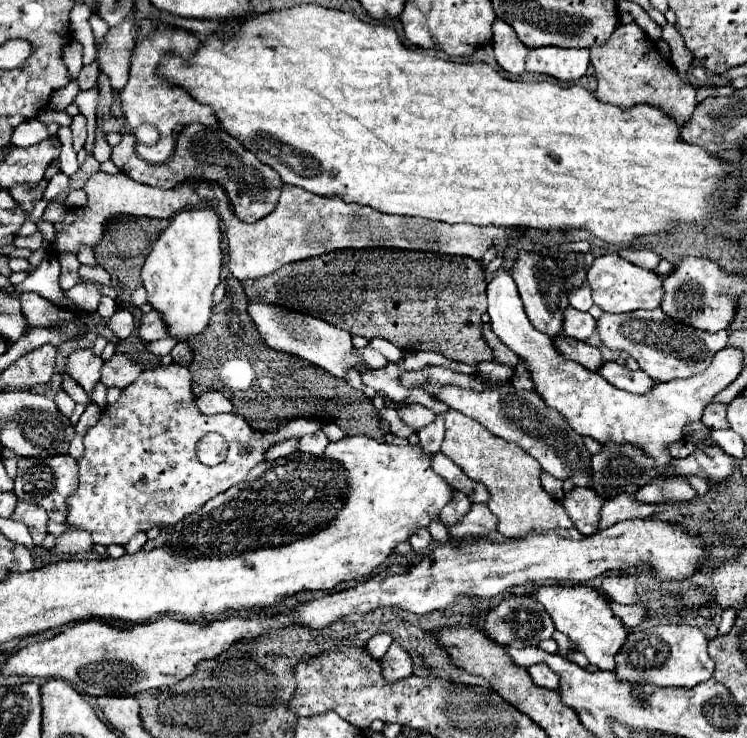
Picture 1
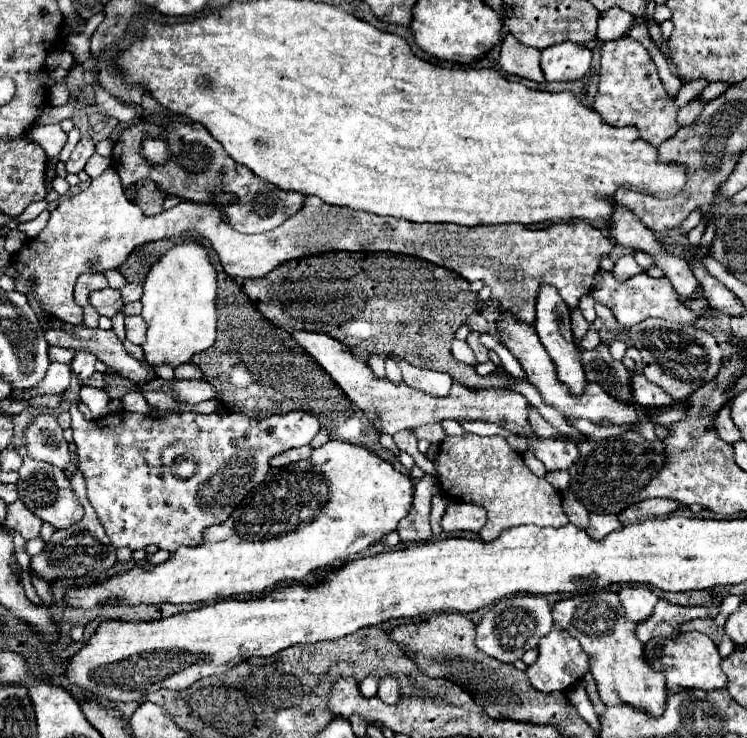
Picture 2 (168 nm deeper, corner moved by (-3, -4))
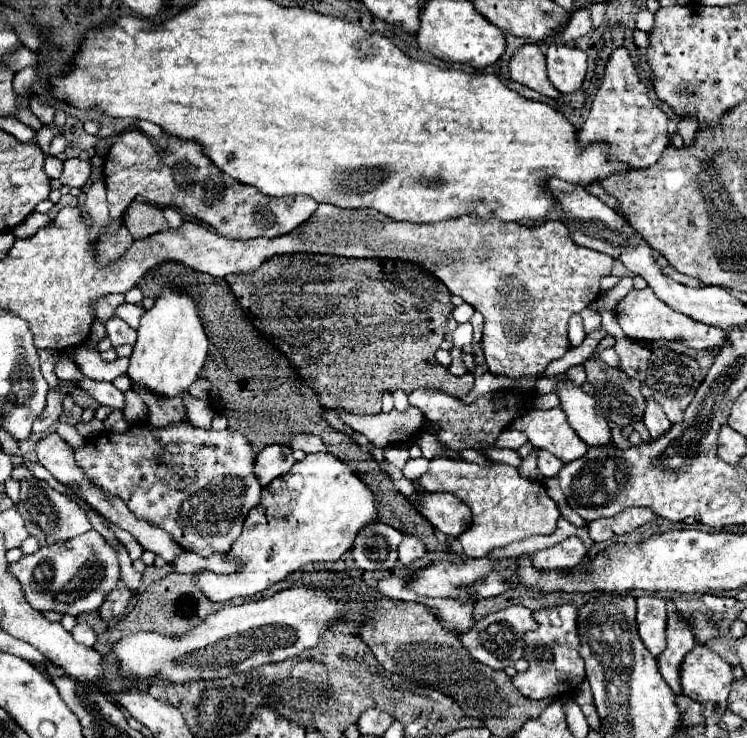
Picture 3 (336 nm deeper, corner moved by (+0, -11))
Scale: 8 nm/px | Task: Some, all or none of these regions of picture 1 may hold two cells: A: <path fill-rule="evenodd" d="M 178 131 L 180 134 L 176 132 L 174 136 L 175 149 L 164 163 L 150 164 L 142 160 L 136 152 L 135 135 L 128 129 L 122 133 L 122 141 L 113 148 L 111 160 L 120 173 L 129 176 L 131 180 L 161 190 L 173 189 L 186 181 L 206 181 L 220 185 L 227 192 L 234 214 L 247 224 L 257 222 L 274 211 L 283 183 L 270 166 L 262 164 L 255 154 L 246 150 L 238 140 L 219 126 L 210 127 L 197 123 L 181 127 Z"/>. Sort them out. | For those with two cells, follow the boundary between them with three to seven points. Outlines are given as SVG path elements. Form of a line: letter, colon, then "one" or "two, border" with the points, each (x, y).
A: one

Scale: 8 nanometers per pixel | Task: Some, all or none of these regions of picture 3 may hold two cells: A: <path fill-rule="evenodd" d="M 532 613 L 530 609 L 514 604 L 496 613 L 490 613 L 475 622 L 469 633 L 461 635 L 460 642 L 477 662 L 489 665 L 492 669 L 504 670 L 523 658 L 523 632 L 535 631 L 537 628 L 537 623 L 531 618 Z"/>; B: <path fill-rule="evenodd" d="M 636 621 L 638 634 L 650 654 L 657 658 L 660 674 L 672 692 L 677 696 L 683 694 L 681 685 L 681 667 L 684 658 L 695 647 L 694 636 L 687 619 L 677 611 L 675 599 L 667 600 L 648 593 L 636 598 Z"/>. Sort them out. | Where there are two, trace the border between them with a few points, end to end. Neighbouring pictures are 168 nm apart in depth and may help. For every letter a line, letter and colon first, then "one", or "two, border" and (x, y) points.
A: one
B: two, border (667, 600), (666, 646), (658, 657)

